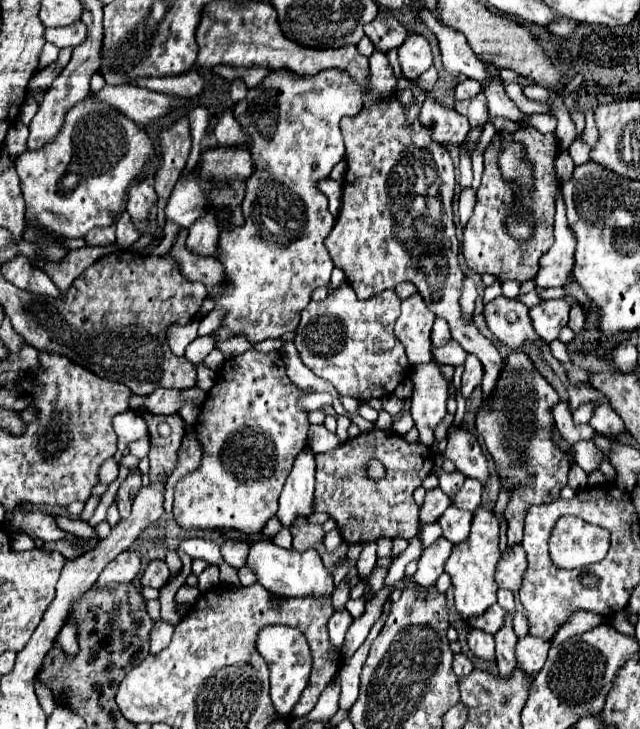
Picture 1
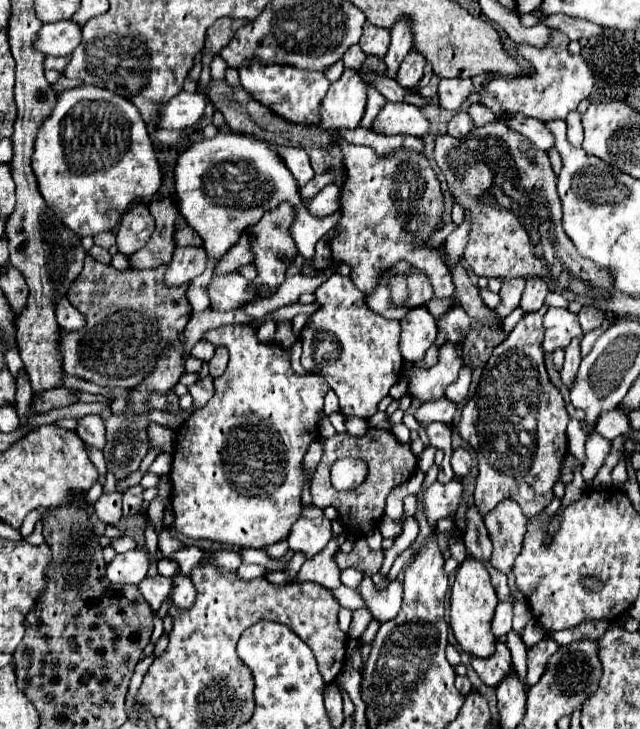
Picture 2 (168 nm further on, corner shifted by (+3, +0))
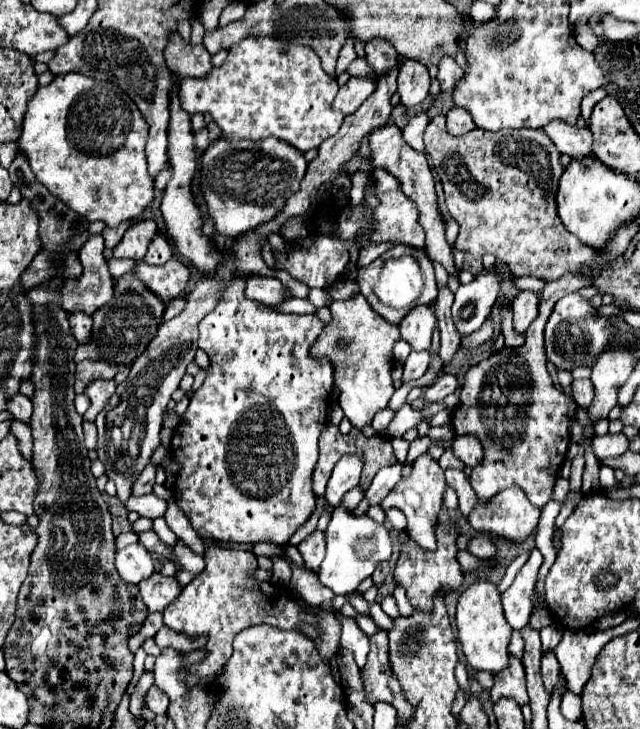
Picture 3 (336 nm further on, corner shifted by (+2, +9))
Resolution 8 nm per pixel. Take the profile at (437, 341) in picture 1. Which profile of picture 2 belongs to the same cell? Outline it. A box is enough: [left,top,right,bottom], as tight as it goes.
[439,306,471,342]

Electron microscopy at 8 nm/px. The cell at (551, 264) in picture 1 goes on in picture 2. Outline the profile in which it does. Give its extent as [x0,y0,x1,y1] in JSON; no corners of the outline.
[519,278,547,314]

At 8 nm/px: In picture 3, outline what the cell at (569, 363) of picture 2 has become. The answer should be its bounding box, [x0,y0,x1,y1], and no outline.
[572,379,592,407]

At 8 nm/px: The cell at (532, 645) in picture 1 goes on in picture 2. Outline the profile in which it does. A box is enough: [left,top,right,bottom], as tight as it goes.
[527,636,559,686]

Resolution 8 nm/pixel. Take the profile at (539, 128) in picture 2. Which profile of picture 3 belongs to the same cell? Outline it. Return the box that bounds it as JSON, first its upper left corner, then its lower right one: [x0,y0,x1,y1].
[542,121,592,157]

